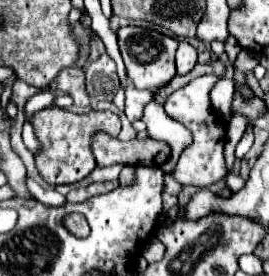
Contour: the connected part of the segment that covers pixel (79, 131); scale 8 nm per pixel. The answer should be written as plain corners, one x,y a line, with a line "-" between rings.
47,107
43,111
37,111
31,123
42,145
42,151
34,157
36,168
49,185
77,183
85,179
95,169
95,157
91,153
91,135
95,131
105,131
115,137
121,131
119,115
111,111
91,111
89,115
77,115
67,109

